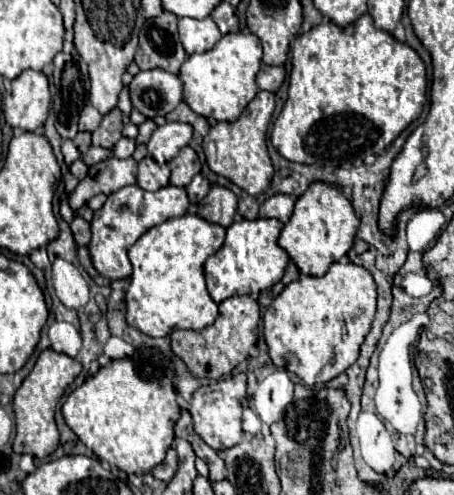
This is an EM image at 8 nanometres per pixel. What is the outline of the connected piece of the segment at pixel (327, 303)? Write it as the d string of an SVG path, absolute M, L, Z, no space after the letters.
M335 261L323 277L303 275L271 301L263 315L269 355L277 367L295 373L305 385L327 383L357 361L375 311L377 285L371 273L361 265Z

